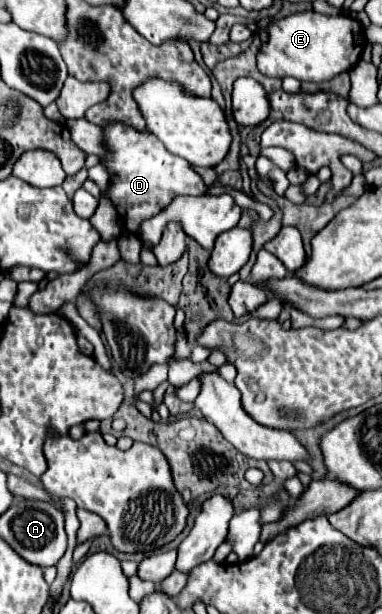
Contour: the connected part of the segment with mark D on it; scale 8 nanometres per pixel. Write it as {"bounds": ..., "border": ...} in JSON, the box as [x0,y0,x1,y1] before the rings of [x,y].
{"bounds":[102,123,206,233],"border":[[[110,123],[104,127],[104,145],[110,149],[102,159],[110,173],[110,187],[102,195],[114,203],[124,219],[124,227],[132,233],[138,231],[144,219],[164,211],[176,195],[204,195],[206,191],[202,177],[192,171],[190,163],[166,151],[152,133],[140,133],[124,123]]]}

